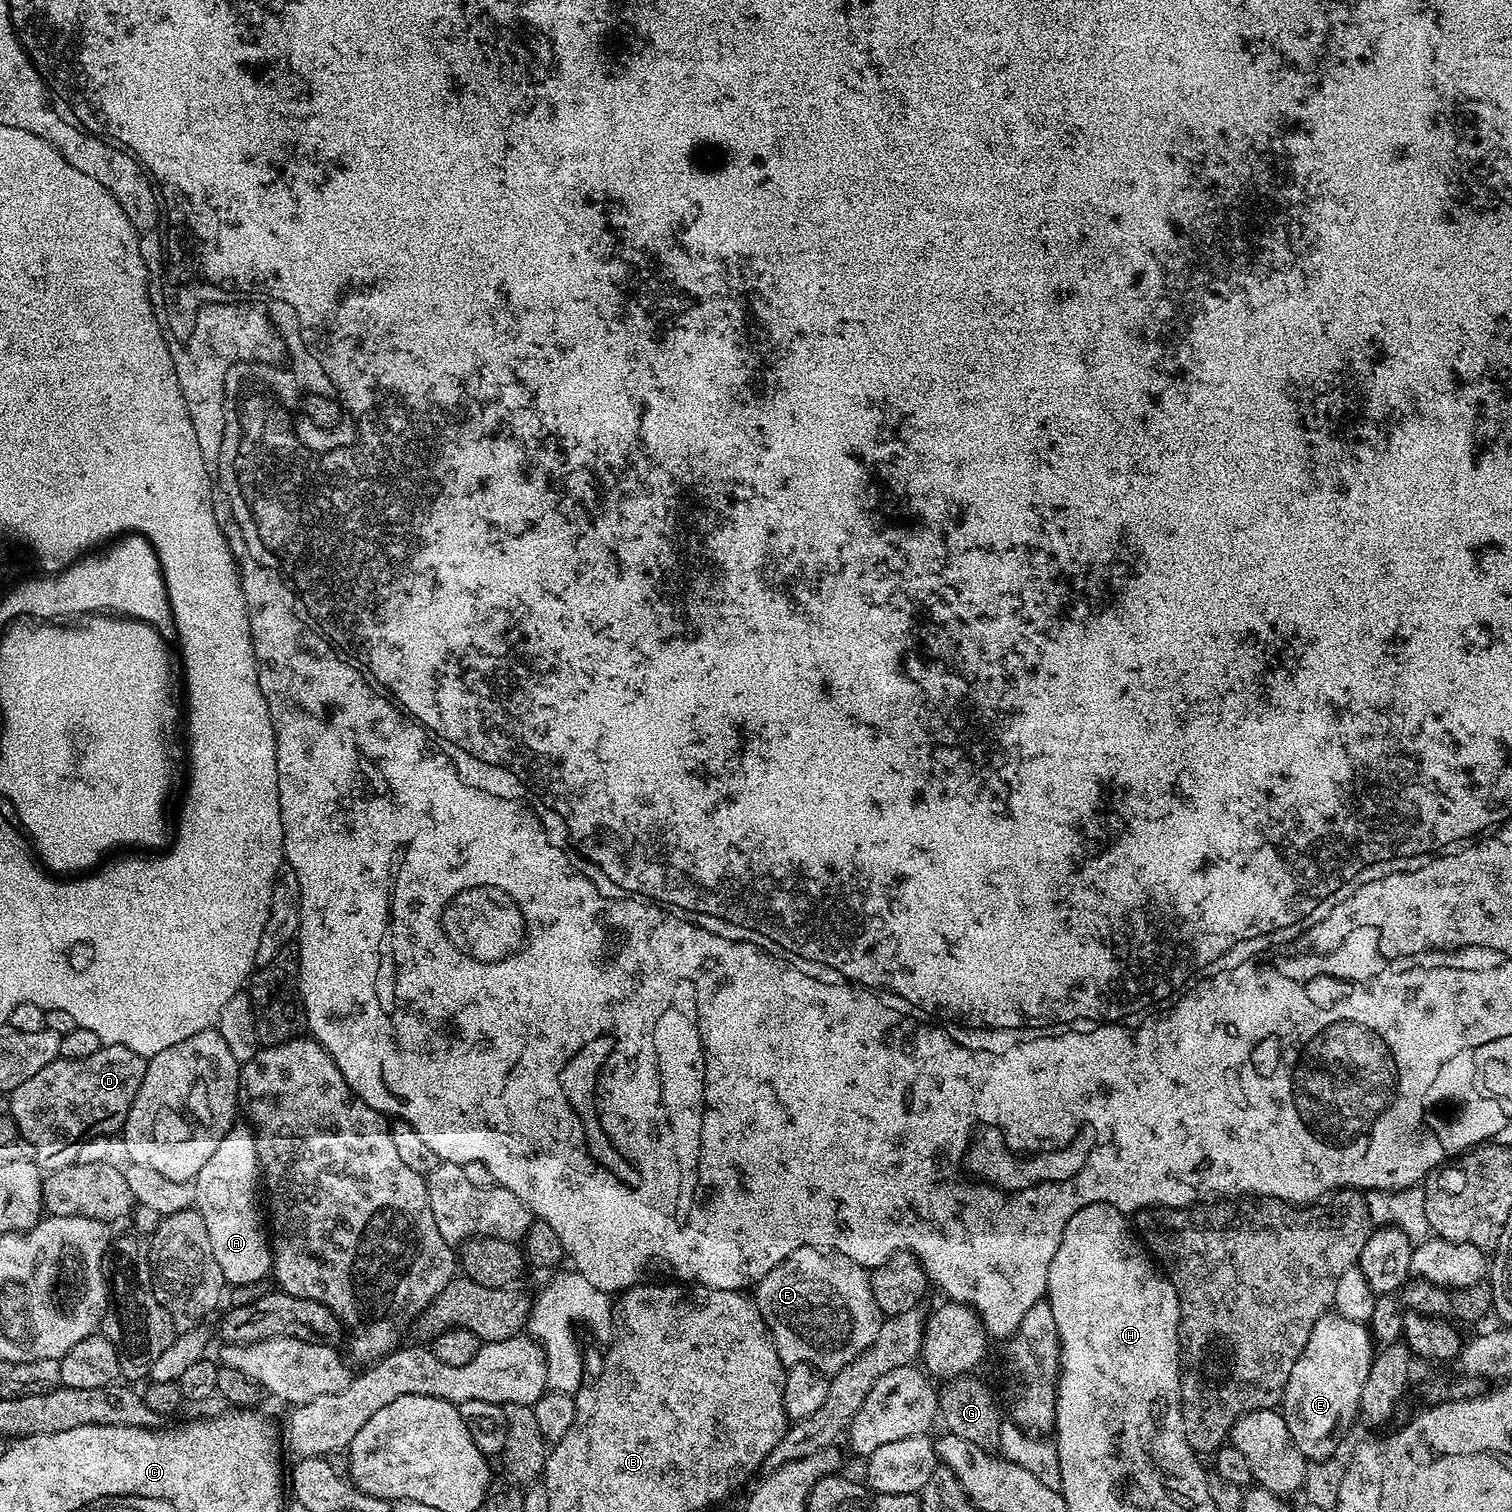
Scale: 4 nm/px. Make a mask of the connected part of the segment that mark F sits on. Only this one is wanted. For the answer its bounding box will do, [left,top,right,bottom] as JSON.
[754,1248,882,1374]

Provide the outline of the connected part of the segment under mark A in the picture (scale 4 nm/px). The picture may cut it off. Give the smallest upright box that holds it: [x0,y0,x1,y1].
[194,1122,272,1285]

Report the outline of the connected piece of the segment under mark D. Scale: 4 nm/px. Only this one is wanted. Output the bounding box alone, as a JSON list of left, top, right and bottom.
[7,1044,148,1173]

